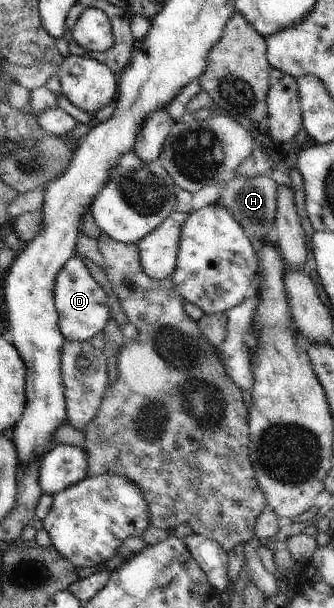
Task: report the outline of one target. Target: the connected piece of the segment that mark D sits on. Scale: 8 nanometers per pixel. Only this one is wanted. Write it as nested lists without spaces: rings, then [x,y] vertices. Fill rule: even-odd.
[[[80,256],[70,258],[59,271],[54,288],[54,305],[58,312],[59,330],[66,341],[90,341],[104,330],[111,318],[107,294],[97,283]]]

